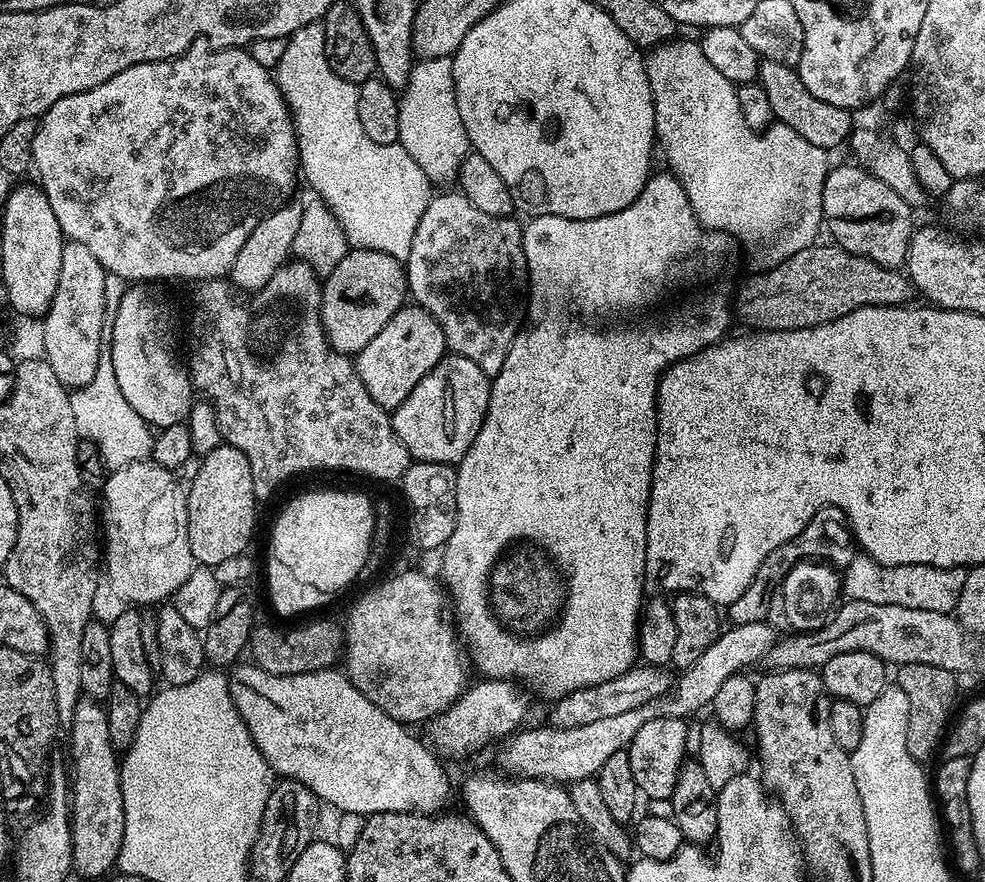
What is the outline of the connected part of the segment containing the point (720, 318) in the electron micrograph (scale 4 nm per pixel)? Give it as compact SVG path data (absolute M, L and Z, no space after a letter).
M657 171L649 175L642 194L626 210L618 210L618 214L606 214L602 218L590 218L589 220L571 220L570 218L558 218L557 216L533 216L523 225L524 253L528 263L528 290L526 293L526 315L520 326L520 331L512 340L510 350L506 354L506 362L502 362L502 370L498 370L496 376L491 377L492 389L490 390L490 402L486 410L486 418L466 454L460 459L456 468L456 525L454 534L444 544L440 560L440 572L444 575L443 587L447 595L454 601L454 623L466 645L467 655L471 663L484 678L493 680L510 680L519 682L521 685L533 688L540 696L545 696L548 702L555 702L568 692L573 692L586 686L594 686L598 682L606 682L610 678L618 678L627 668L633 667L638 660L638 613L642 608L642 601L646 596L644 586L644 567L646 566L646 526L648 525L648 503L650 502L650 490L652 489L652 467L656 457L656 392L660 388L660 378L669 364L676 364L680 360L692 356L695 352L701 352L709 348L711 344L717 344L719 340L729 335L728 323L734 320L734 312L730 307L728 296L728 267L732 264L733 241L725 232L716 232L712 228L706 228L698 222L690 202L686 198L686 190L682 190L680 180L673 176L671 171Z

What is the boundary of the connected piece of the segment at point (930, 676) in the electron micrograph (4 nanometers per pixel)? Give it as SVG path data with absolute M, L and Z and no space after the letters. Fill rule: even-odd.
M902 664L895 669L895 683L906 690L910 698L910 722L906 726L906 750L914 759L928 762L941 747L942 741L950 727L956 704L956 684L958 678L950 670L925 664ZM952 707L953 712L952 712Z

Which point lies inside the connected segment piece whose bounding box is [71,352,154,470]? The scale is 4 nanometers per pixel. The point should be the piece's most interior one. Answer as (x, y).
(101, 414)

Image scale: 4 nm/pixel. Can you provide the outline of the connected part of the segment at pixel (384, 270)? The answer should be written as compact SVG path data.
M352 248L348 251L342 262L334 266L331 274L323 277L320 293L322 294L320 317L328 345L349 358L355 357L357 352L361 352L381 332L382 326L386 326L386 322L390 322L390 318L394 318L394 314L398 314L398 310L405 307L410 296L408 274L401 261L390 258L390 254L382 254L378 250L361 248Z

